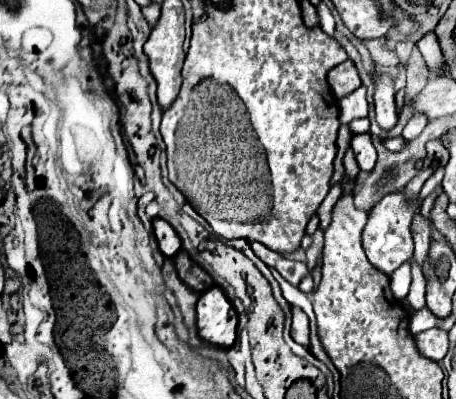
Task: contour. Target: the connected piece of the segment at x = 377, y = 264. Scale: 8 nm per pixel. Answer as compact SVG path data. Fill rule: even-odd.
M404 192L386 194L378 204L372 206L372 210L368 214L368 224L364 226L364 232L362 232L362 246L364 246L364 252L370 260L370 264L374 268L378 268L380 272L392 274L400 264L404 264L412 258L414 242L412 242L410 226L412 226L412 216L414 216L416 206L418 206L418 198L410 200L404 196Z

